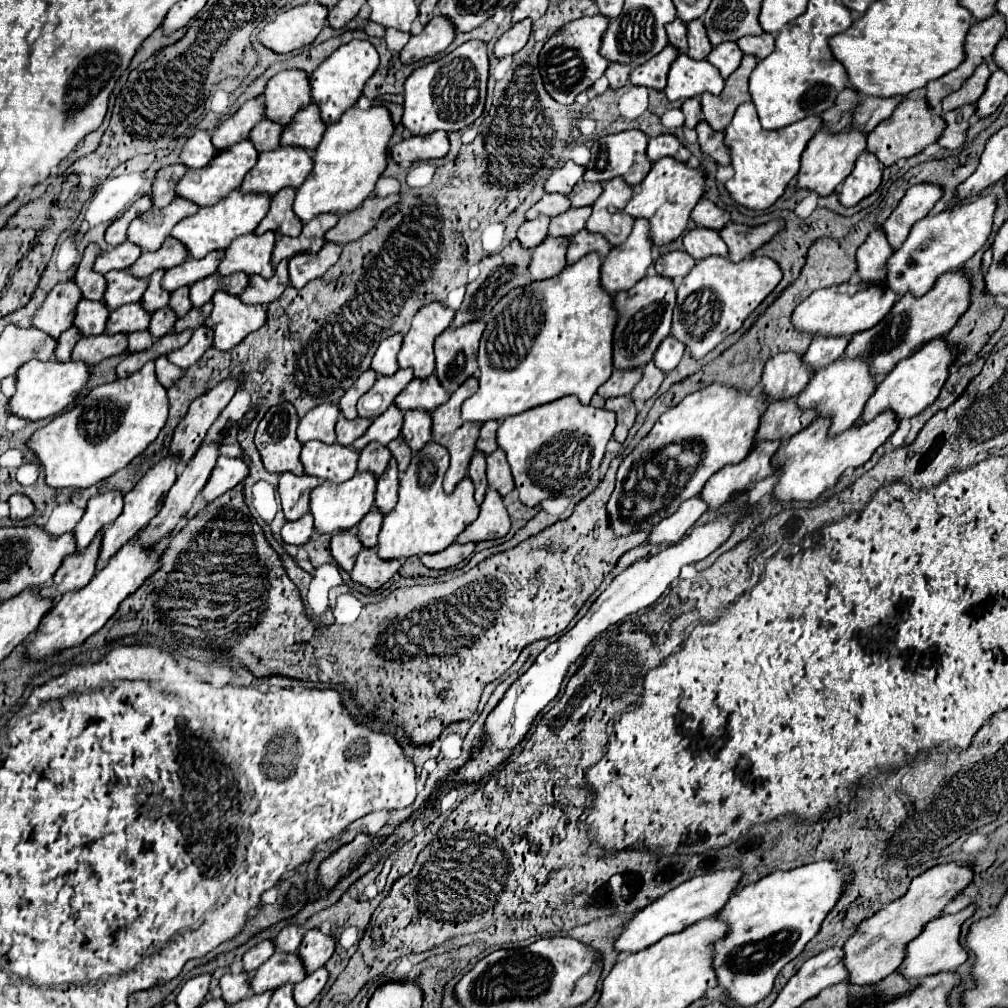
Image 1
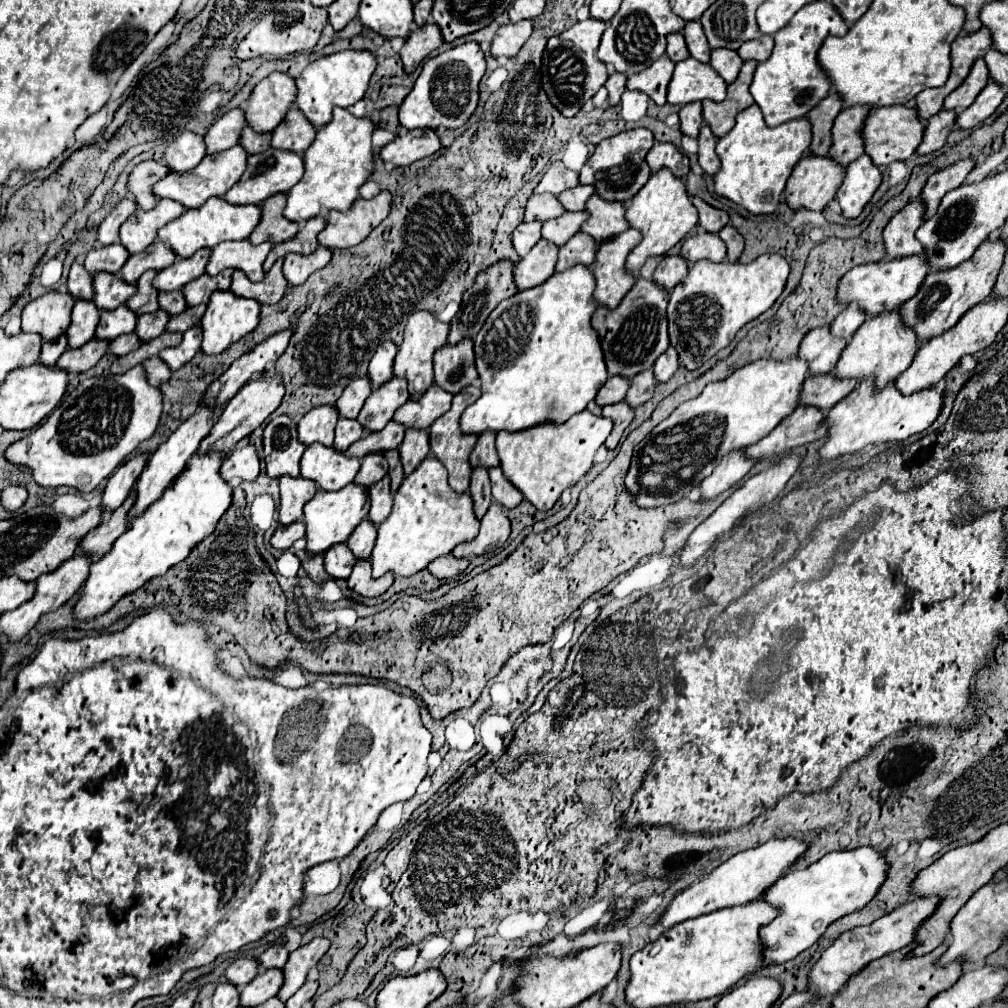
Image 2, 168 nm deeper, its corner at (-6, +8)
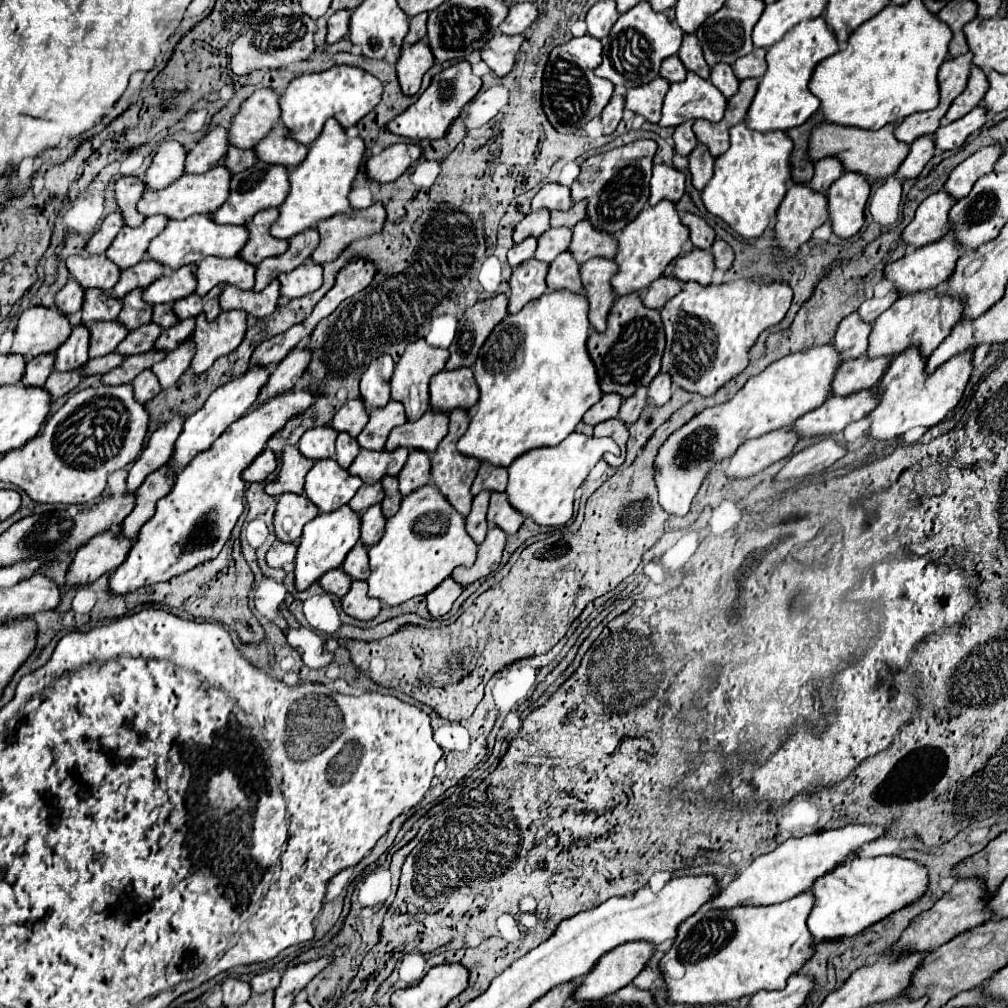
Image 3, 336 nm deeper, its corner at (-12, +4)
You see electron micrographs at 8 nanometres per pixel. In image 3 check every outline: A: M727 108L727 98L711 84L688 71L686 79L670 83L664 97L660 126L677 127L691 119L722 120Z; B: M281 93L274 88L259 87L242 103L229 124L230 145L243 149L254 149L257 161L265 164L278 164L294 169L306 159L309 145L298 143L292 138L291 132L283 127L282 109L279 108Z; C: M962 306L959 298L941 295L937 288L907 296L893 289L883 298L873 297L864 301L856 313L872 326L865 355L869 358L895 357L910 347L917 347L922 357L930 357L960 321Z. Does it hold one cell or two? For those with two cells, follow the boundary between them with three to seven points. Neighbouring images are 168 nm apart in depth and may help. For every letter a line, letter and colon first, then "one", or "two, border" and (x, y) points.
A: one
B: two, border (280, 121), (266, 134), (254, 148)
C: two, border (901, 295), (885, 310), (871, 325)

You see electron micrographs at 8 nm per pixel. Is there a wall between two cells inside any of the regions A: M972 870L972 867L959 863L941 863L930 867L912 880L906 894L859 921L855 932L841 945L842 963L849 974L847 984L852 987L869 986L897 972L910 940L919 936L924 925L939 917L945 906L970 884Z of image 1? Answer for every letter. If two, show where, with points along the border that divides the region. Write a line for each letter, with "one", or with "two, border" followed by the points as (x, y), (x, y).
A: one

